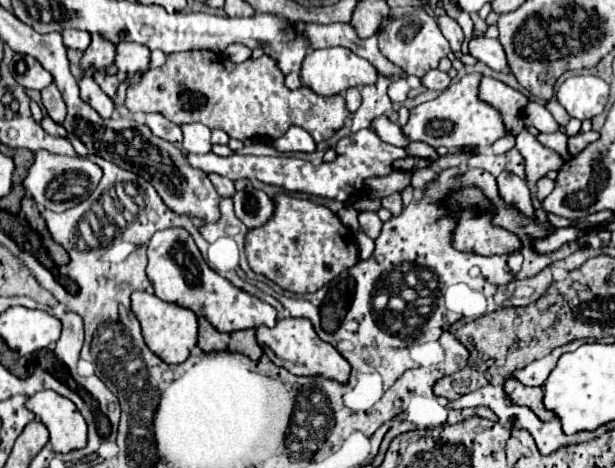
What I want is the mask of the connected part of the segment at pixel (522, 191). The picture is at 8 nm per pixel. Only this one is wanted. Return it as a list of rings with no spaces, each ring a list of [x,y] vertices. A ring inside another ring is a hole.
[[[501,172],[497,176],[499,192],[505,202],[515,204],[525,216],[533,216],[533,204],[531,204],[531,194],[527,192],[527,184],[523,178],[515,176],[513,172]]]

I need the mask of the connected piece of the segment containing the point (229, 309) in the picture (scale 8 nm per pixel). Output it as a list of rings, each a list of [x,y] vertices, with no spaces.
[[[167,228],[155,232],[147,246],[147,256],[147,276],[155,288],[155,294],[165,302],[181,304],[185,308],[191,308],[197,316],[205,316],[219,332],[257,328],[261,324],[269,328],[275,326],[277,310],[271,304],[233,286],[227,278],[211,270],[185,228]]]

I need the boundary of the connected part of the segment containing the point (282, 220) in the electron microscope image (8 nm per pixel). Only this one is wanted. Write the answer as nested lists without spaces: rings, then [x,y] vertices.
[[[285,192],[275,194],[273,204],[271,220],[259,228],[251,228],[245,236],[245,254],[253,272],[265,274],[283,290],[305,294],[319,290],[359,262],[355,234],[327,206],[293,198]]]

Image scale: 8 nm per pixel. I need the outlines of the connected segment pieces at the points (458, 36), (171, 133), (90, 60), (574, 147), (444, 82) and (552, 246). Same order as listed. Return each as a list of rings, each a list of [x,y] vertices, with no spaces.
[[[439,16],[437,18],[437,24],[439,24],[439,30],[443,32],[443,36],[449,40],[451,44],[451,50],[453,52],[461,52],[461,44],[463,44],[463,30],[461,26],[457,24],[457,20],[453,20],[451,16]]]
[[[157,112],[155,114],[147,114],[145,116],[145,124],[151,128],[151,132],[155,136],[159,136],[159,138],[163,138],[167,142],[179,142],[179,140],[183,140],[181,128],[177,124],[169,122],[165,116],[161,116]]]
[[[95,34],[89,48],[83,54],[81,66],[97,72],[97,70],[105,70],[107,66],[111,66],[113,58],[115,58],[115,44],[111,44],[109,40],[103,40],[103,36]]]
[[[591,130],[591,132],[581,132],[581,134],[573,136],[573,138],[569,138],[569,142],[567,142],[569,154],[571,154],[571,156],[579,154],[589,142],[593,142],[593,140],[597,140],[597,138],[599,138],[599,132],[595,132],[595,130]]]
[[[431,70],[431,72],[427,72],[421,78],[421,82],[423,82],[425,88],[433,88],[433,90],[439,90],[441,92],[441,90],[445,90],[449,86],[451,78],[449,78],[449,74],[445,74],[441,70]]]
[[[555,228],[553,234],[549,234],[545,240],[535,240],[535,250],[537,252],[553,252],[557,248],[561,248],[565,242],[577,240],[583,232],[577,228]]]

